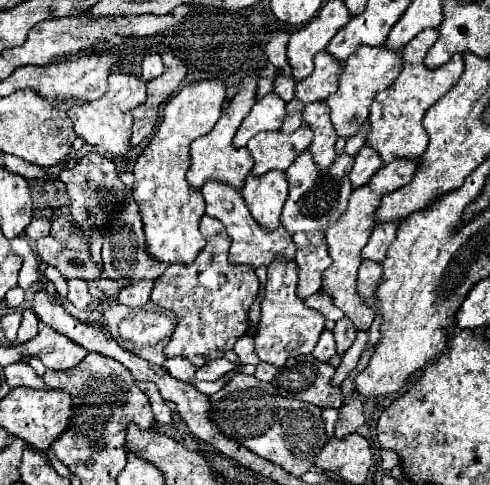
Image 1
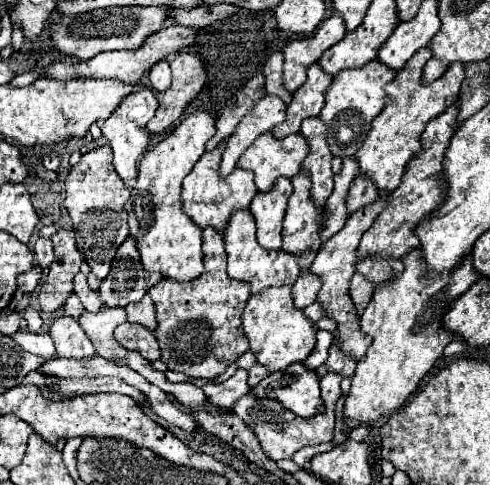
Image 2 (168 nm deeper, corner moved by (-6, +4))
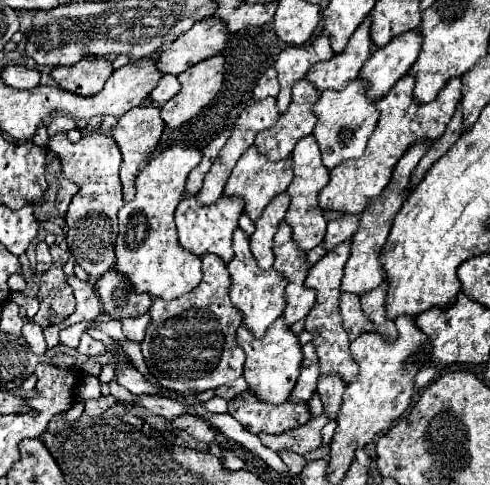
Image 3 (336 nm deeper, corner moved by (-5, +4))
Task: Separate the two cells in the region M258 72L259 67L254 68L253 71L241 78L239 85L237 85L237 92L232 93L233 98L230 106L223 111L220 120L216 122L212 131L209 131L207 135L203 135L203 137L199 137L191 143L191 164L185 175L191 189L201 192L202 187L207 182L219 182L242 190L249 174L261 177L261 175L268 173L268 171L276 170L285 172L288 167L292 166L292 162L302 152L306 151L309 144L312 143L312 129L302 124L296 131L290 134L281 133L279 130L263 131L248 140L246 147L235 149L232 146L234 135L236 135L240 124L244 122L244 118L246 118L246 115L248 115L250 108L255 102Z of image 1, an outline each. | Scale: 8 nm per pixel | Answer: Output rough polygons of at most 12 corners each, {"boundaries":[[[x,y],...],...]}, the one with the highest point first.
{"boundaries":[[[259,67],[241,78],[212,131],[191,143],[185,175],[239,190],[253,158],[232,139],[255,102]],[[312,129],[257,133],[246,144],[252,176],[285,172],[308,149]]]}

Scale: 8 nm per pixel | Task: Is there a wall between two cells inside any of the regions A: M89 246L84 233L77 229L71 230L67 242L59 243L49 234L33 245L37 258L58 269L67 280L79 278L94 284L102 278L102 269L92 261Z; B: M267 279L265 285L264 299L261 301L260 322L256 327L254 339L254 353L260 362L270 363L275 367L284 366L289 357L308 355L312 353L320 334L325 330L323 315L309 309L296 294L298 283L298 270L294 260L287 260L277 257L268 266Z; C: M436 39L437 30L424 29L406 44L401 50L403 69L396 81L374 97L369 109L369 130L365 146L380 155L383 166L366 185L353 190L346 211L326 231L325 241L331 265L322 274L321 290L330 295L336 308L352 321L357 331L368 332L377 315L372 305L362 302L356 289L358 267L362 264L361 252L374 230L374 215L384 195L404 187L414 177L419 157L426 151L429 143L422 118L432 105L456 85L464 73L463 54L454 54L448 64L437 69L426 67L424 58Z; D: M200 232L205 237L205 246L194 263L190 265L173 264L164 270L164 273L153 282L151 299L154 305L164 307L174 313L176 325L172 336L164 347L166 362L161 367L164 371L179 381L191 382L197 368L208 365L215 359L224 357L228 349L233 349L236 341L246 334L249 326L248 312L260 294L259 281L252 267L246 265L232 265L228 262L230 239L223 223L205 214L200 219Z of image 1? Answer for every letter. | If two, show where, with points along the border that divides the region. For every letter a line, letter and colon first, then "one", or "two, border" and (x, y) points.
A: one
B: one
C: two, border (418, 160), (396, 158), (383, 165)
D: two, border (167, 358), (179, 355), (185, 356), (197, 367)

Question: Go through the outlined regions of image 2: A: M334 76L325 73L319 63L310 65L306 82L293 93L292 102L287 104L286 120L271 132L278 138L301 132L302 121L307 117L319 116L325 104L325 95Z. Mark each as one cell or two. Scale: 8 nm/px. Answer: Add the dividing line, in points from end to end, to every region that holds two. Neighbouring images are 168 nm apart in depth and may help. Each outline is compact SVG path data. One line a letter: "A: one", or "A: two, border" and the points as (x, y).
A: one

